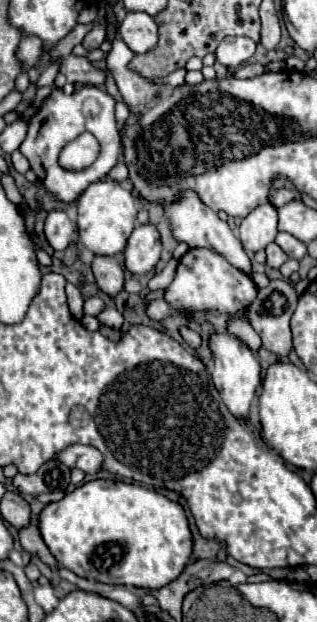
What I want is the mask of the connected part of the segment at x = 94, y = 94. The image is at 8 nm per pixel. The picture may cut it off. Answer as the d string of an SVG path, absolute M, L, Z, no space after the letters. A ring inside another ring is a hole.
M83 86L73 94L65 94L61 88L53 88L49 98L43 102L43 106L27 122L27 136L19 146L19 150L31 162L31 168L39 176L43 188L53 192L59 200L63 202L77 200L89 184L105 178L109 170L117 164L121 154L121 138L115 122L115 104L117 104L115 98L97 86ZM85 130L89 130L99 140L101 144L99 158L83 172L63 170L57 162L59 152L63 150L65 144L69 144L73 138L77 138Z

